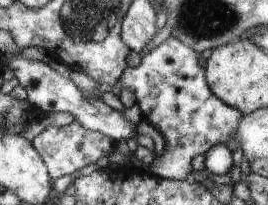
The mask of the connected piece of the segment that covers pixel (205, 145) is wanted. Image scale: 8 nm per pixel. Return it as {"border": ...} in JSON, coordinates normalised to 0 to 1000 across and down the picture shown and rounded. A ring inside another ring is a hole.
{"border":[[[646,185],[601,205],[586,234],[526,259],[522,312],[507,327],[478,322],[474,346],[448,380],[459,429],[493,444],[504,498],[526,532],[537,600],[578,644],[593,702],[608,702],[616,732],[590,741],[556,805],[556,844],[627,878],[690,883],[698,859],[720,839],[716,776],[743,756],[780,746],[799,712],[836,707],[873,668],[892,595],[907,580],[899,541],[847,517],[810,463],[799,459],[769,371],[772,293],[750,273],[743,244],[720,224],[698,224],[668,185]]]}

